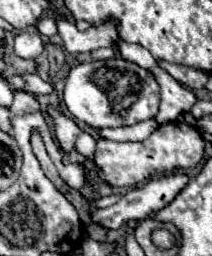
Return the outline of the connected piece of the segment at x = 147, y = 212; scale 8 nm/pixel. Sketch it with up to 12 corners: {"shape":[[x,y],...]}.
{"shape":[[181,171],[151,179],[93,221],[119,229],[169,205],[191,177]]}

